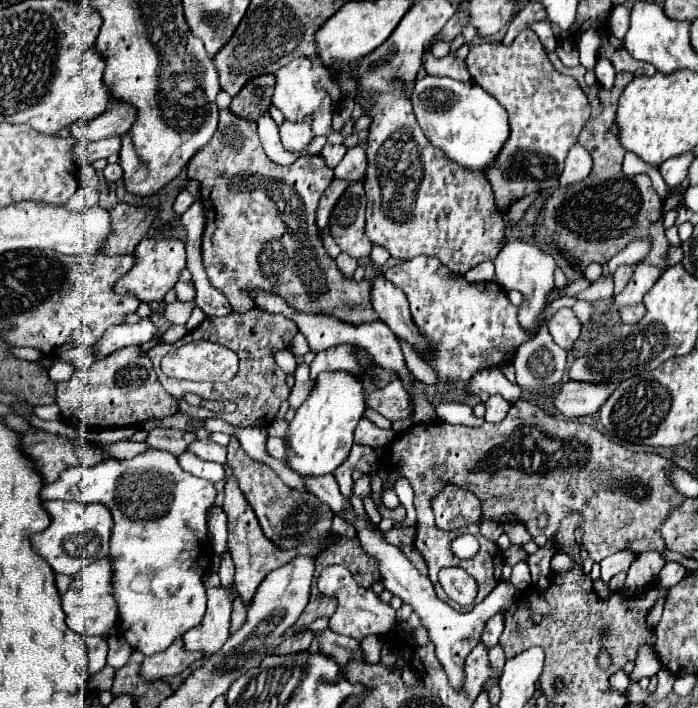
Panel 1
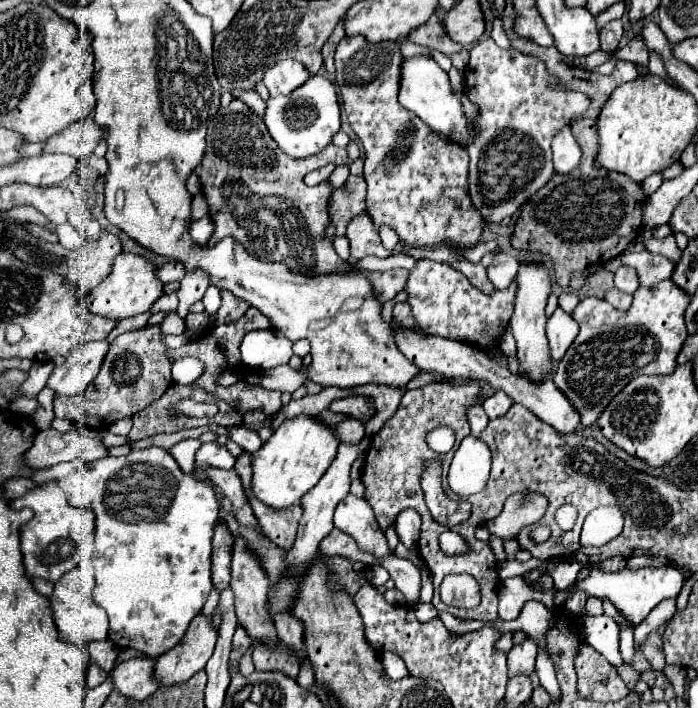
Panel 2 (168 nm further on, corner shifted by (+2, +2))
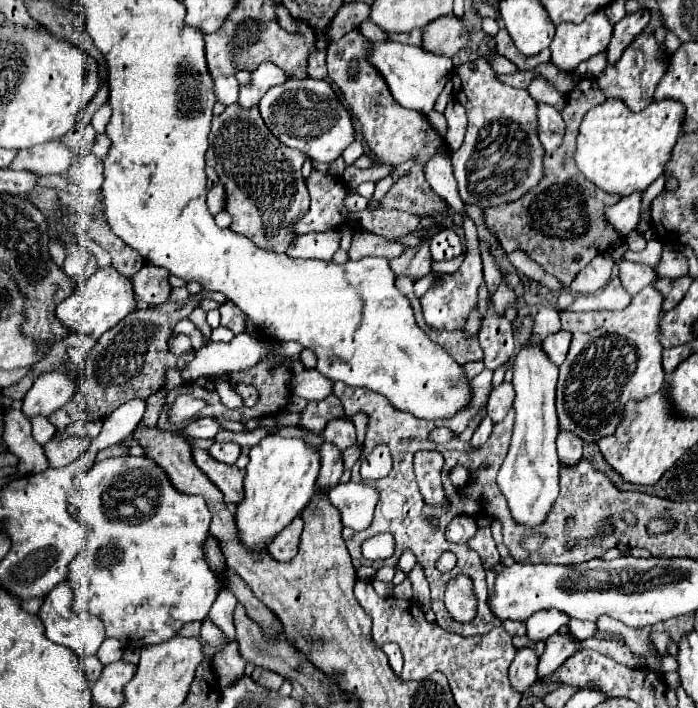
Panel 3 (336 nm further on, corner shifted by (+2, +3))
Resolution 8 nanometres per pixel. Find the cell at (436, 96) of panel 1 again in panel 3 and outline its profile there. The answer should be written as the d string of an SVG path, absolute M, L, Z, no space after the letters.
M395 41L371 43L371 55L369 57L371 57L371 63L375 63L379 73L385 77L395 101L401 103L403 107L415 109L423 115L427 115L435 109L435 101L437 101L439 93L443 91L443 87L451 75L451 69L453 69L453 63L449 57L429 53L423 47L401 45Z

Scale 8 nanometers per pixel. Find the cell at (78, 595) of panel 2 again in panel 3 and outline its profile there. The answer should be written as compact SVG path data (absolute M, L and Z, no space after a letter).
M65 579L61 583L57 583L49 595L45 597L41 609L39 609L39 619L43 621L45 625L45 635L49 641L57 643L57 645L63 645L63 647L69 647L73 649L79 657L87 657L87 655L95 655L99 645L105 641L105 627L103 623L99 621L97 615L91 615L87 611L83 613L75 613L71 609L73 605L73 587L71 583Z

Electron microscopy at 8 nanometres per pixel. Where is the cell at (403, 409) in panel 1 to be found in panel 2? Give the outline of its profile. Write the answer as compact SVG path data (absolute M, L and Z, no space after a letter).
M347 396L347 398L335 400L329 406L329 410L335 412L335 414L345 414L349 418L357 418L361 422L367 422L375 414L373 408L367 408L367 400L371 400L371 398L365 398L365 396Z

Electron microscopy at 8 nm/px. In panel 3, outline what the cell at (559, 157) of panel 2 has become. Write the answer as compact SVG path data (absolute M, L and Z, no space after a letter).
M539 103L539 141L547 153L555 153L563 143L565 123L561 113L545 103Z

